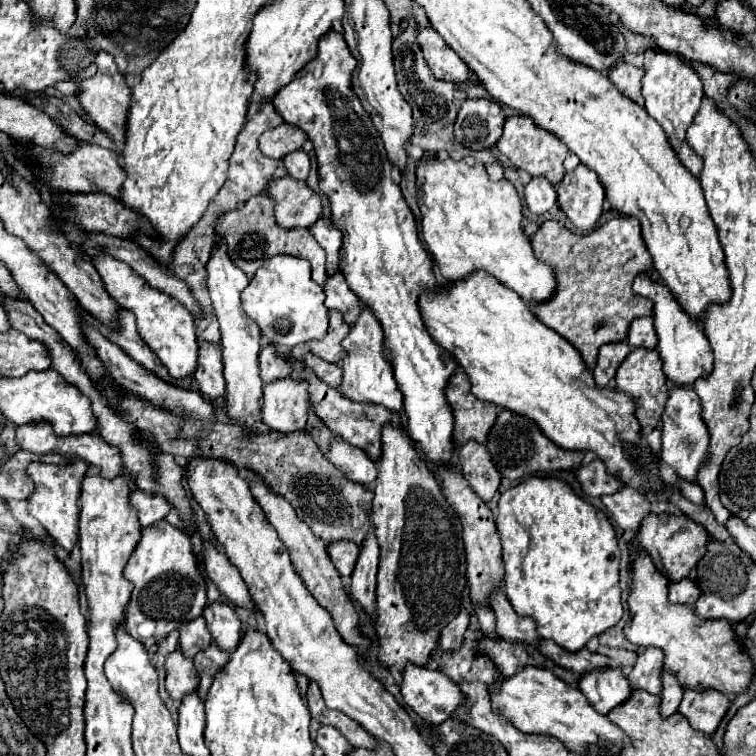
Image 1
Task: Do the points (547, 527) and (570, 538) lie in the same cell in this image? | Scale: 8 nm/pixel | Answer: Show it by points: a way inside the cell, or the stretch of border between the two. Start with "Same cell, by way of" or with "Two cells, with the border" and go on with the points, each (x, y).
Same cell, by way of (560, 535), (568, 540)

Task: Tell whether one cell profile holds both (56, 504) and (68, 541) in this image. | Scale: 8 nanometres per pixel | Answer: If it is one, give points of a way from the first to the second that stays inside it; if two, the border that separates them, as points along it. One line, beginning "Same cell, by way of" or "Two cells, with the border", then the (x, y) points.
Same cell, by way of (56, 515), (60, 525)

